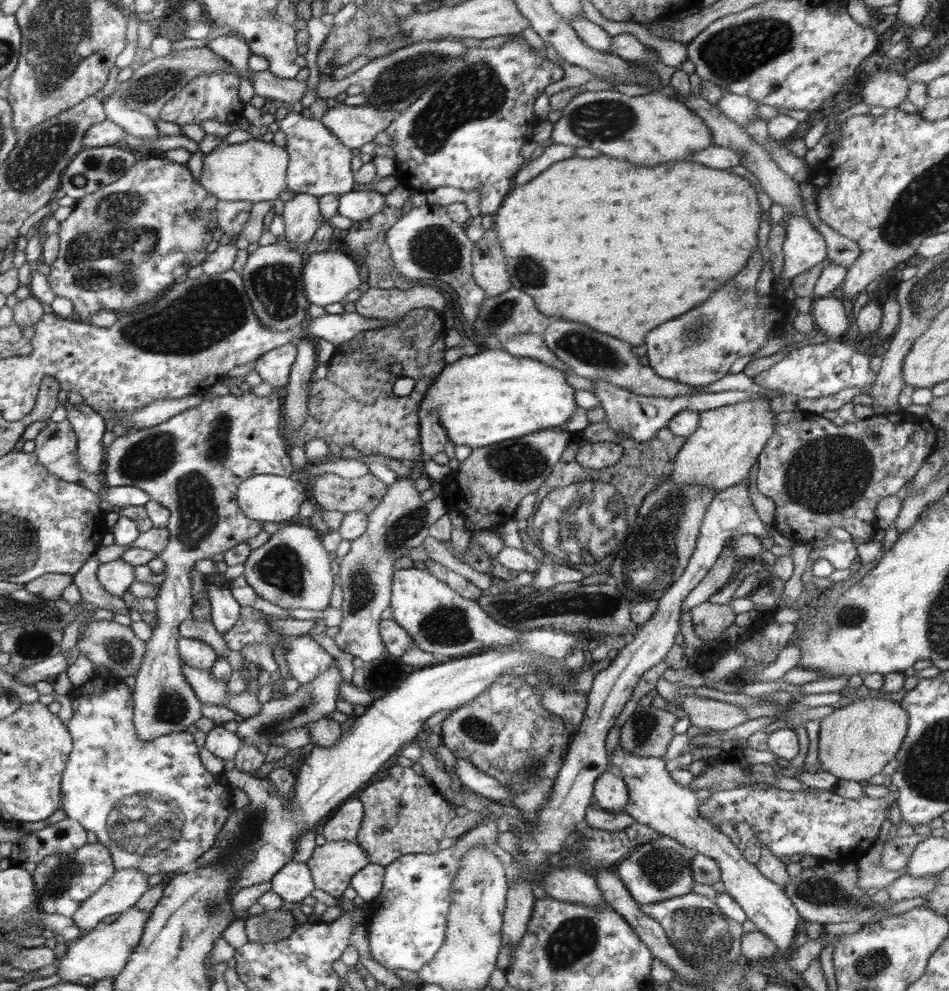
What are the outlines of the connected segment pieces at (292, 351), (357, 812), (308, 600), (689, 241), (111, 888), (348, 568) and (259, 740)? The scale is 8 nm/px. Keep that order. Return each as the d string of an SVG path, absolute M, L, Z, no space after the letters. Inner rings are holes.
M296 342L285 344L263 355L253 365L262 381L268 383L276 391L284 390L288 385L288 376L297 355Z
M359 799L348 800L336 809L334 815L322 826L322 834L328 842L356 840L363 822L364 807Z
M288 522L280 524L279 530L269 541L251 551L243 577L264 600L282 608L306 608L324 610L328 608L334 574L330 566L330 554L322 546L318 531L304 524Z
M598 156L592 160L570 158L570 160L562 160L558 164L552 164L546 172L536 176L536 180L532 180L520 188L510 189L510 194L506 195L500 208L492 216L493 230L498 234L500 245L504 248L506 262L510 266L508 268L510 284L514 288L518 288L518 290L522 288L526 294L530 294L538 306L538 312L542 312L544 316L564 318L570 322L580 322L580 324L584 322L586 326L590 326L596 332L620 338L632 346L640 346L640 344L644 344L644 336L652 328L702 304L708 296L712 296L712 292L718 286L728 282L734 274L738 274L738 270L746 264L750 252L758 244L756 230L760 224L760 210L762 209L758 204L758 197L752 187L752 182L745 177L731 173L730 170L708 168L697 162L674 162L674 164L662 164L662 166L648 168L648 166L634 166L626 160L620 162L620 160L612 160L608 156Z
M120 869L71 916L79 929L91 931L106 916L122 914L135 906L148 890L147 873L140 869Z
M423 457L409 463L413 470L412 477L400 477L387 487L387 493L371 514L368 514L368 528L356 540L351 541L350 551L339 559L340 579L338 586L343 590L342 621L340 631L334 636L338 648L360 658L367 665L390 656L379 633L380 614L391 603L391 588L396 560L407 556L411 548L421 546L428 528L442 516L448 514L450 508L442 501L425 503L414 487L414 482L424 473Z
M335 659L333 666L330 666L326 672L323 672L312 682L300 685L295 693L277 696L262 704L260 713L244 719L239 724L236 734L240 738L241 744L246 742L246 744L252 744L254 747L266 748L268 745L272 745L272 740L278 738L280 734L305 726L308 722L316 722L316 720L328 717L330 713L337 710L336 700L341 680L340 669L338 669L338 662Z

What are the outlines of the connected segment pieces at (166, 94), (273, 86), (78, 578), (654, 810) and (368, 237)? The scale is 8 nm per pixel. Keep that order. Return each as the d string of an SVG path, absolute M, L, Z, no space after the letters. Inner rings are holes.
M205 45L197 48L176 50L162 57L155 57L149 62L136 67L130 79L117 84L116 91L119 92L122 100L125 100L125 103L132 110L142 112L146 116L153 118L161 136L184 135L180 126L163 121L160 118L162 107L171 98L174 98L193 78L212 72L228 72L240 78L239 70L230 61L218 56L218 54L212 52L208 45Z
M268 69L256 72L247 70L247 77L258 96L294 103L308 92L308 83L294 79L283 79L272 74Z
M98 555L91 556L80 567L80 570L73 574L73 583L81 592L81 600L85 600L98 608L106 608L114 614L129 616L130 609L124 600L116 595L110 594L97 579L97 570L101 565Z
M619 745L609 760L612 769L618 768L619 776L624 780L630 796L628 804L625 804L621 812L633 816L635 822L649 826L661 836L669 836L680 842L696 855L714 859L721 869L720 881L726 892L742 907L747 919L775 942L780 955L786 957L795 952L790 950L790 944L796 936L800 916L790 897L783 887L768 880L755 865L748 863L736 844L701 815L695 792L672 779L663 758L634 756Z
M386 206L384 210L373 214L368 219L353 221L352 226L344 236L346 246L364 258L364 266L366 266L366 272L368 272L366 282L370 287L410 290L409 288L414 287L414 284L416 284L414 280L404 277L399 270L396 270L395 260L391 257L391 248L387 244L387 232L394 227L394 224L400 218L402 218L400 210Z

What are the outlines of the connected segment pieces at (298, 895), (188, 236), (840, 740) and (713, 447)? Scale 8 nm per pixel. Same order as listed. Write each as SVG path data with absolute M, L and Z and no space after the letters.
M292 861L286 864L281 871L275 874L268 882L283 902L298 903L312 894L315 888L314 877L307 863Z
M164 155L152 156L136 161L136 164L134 164L132 168L129 168L129 170L125 172L125 175L116 182L95 190L92 194L88 194L77 200L70 216L60 222L60 228L57 234L60 247L58 247L56 260L52 262L50 274L47 276L48 283L54 295L72 301L74 305L74 313L70 318L72 321L88 323L93 315L101 311L113 311L116 313L131 312L133 309L136 309L138 305L147 303L149 300L156 298L158 294L162 294L168 286L172 286L174 278L186 274L186 272L188 272L190 268L194 268L194 266L202 265L202 262L206 259L206 248L208 248L208 244L212 242L212 232L215 231L215 228L218 226L216 210L218 204L219 197L208 192L207 189L196 180L195 176L191 173L191 169L189 169L186 164L172 162L165 158Z
M867 697L857 699L853 703L840 709L821 720L820 734L818 734L818 760L822 771L836 777L838 781L856 781L860 784L868 782L874 775L883 773L888 762L897 758L904 738L908 732L908 713L898 701Z
M762 397L699 412L699 427L678 451L670 480L678 487L702 485L718 492L747 480L750 468L774 432L776 415L771 399Z

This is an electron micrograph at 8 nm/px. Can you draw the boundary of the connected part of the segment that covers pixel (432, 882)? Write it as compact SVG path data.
M487 818L480 826L463 834L450 848L436 853L408 854L386 866L383 874L383 891L368 903L367 921L369 951L371 957L392 973L395 970L418 972L428 964L445 941L447 916L451 905L451 884L460 871L460 859L470 849L484 844L488 852L500 859L500 863L513 862L510 852L502 850L496 837L499 832L495 820Z

